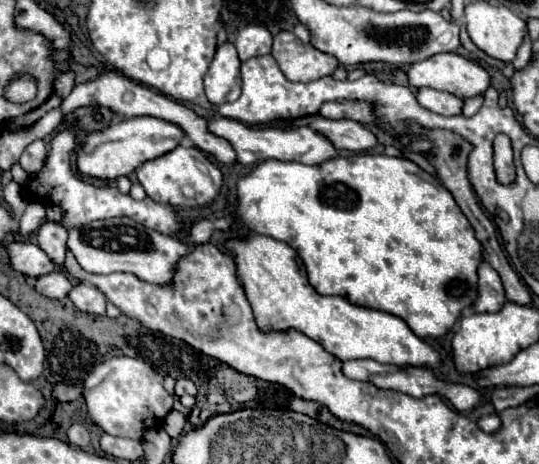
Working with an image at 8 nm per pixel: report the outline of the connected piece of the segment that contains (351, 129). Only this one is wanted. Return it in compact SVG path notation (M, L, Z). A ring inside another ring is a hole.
M321 115L317 117L305 117L305 119L297 119L293 121L293 125L309 125L325 135L329 135L329 139L335 143L337 149L349 149L349 151L355 151L355 153L361 153L361 151L367 151L371 147L377 145L377 137L375 133L357 123L357 121L347 121L347 119L339 119L339 121L329 121L329 119L323 119Z

